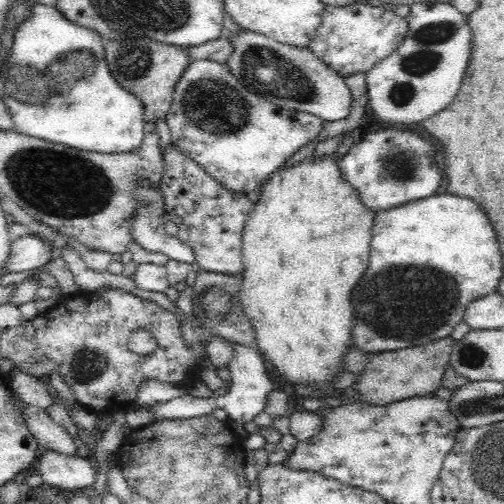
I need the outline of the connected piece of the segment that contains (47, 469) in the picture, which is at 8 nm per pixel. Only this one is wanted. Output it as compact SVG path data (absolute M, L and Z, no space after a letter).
M48 450L38 459L37 468L43 482L75 494L96 481L95 463L86 454L66 456Z

